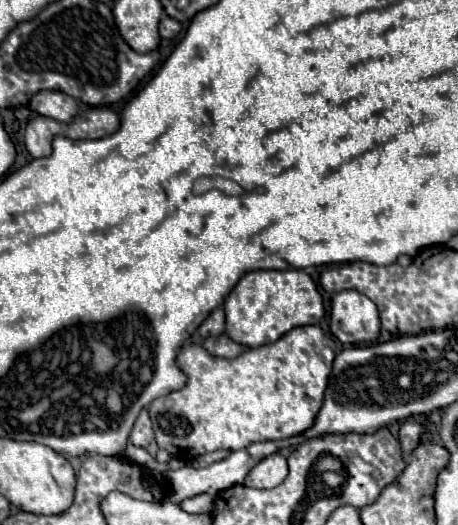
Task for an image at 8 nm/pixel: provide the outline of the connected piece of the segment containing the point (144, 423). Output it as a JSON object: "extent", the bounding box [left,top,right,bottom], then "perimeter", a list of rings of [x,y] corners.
{"extent":[130,408,154,448],"perimeter":[[[144,408],[134,424],[134,430],[130,434],[130,442],[134,446],[142,446],[146,448],[150,442],[154,440],[154,432],[152,432],[152,422],[150,422],[150,416],[148,416],[148,410]]]}

